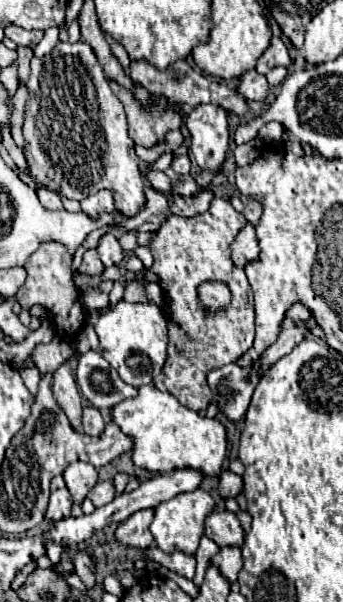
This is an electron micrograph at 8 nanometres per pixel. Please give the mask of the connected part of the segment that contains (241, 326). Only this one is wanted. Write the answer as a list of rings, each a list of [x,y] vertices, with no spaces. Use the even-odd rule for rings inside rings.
[[[214,199],[212,207],[206,213],[200,213],[198,217],[176,217],[172,215],[162,223],[158,229],[154,241],[150,243],[150,251],[154,255],[152,271],[160,277],[160,287],[164,289],[168,297],[168,329],[170,329],[170,343],[168,343],[168,361],[164,369],[158,375],[153,384],[160,391],[174,393],[174,397],[186,405],[188,409],[200,411],[210,405],[210,387],[206,383],[206,373],[234,363],[238,357],[242,357],[254,341],[254,295],[250,289],[250,283],[246,279],[244,269],[236,267],[230,259],[230,243],[238,235],[238,231],[244,227],[246,217],[226,201],[226,199]],[[204,281],[222,281],[232,291],[232,303],[226,311],[218,315],[206,315],[204,309],[198,303],[196,287]]]

